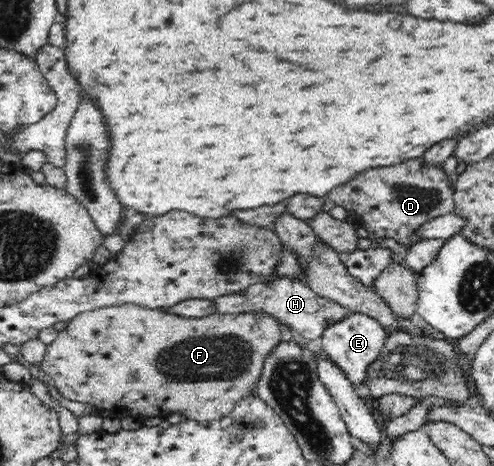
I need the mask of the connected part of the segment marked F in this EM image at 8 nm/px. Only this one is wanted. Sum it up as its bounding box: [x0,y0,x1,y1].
[42,304,280,422]

